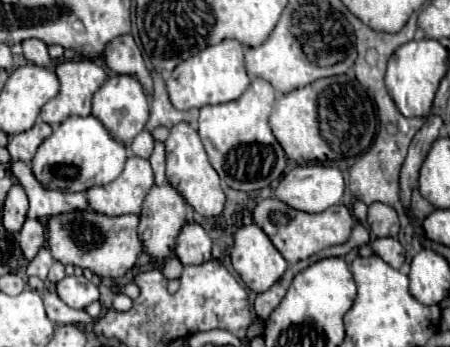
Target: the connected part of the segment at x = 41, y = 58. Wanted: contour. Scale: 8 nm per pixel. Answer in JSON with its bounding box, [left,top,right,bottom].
[23,39,51,67]

